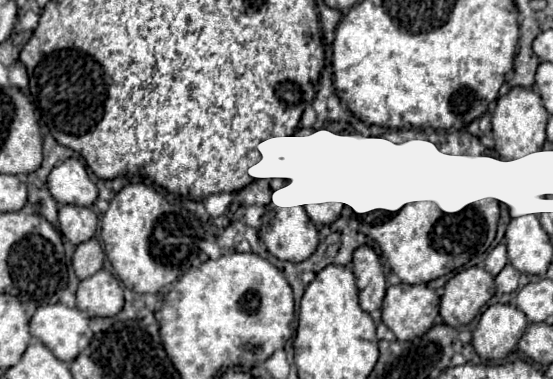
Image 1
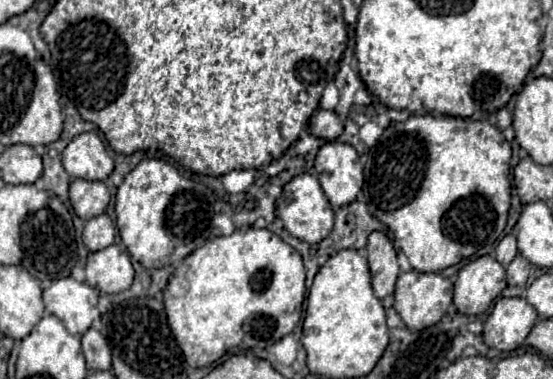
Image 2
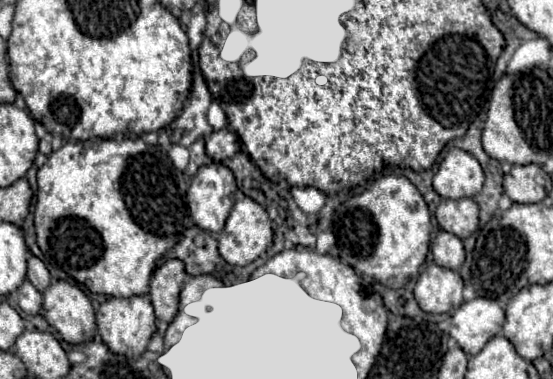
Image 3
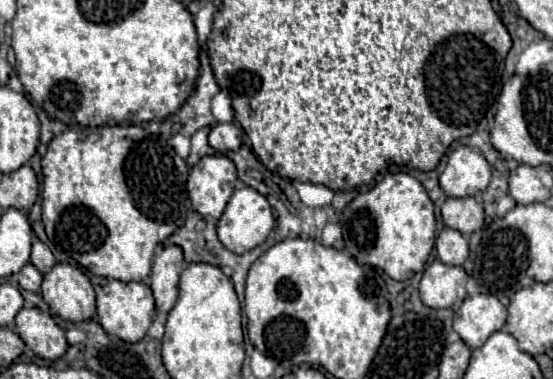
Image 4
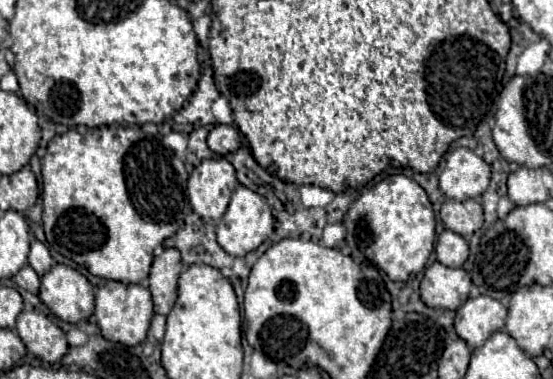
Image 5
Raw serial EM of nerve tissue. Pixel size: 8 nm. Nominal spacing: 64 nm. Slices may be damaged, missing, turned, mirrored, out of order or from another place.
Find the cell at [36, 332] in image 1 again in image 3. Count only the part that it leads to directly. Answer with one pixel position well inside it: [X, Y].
[473, 323]

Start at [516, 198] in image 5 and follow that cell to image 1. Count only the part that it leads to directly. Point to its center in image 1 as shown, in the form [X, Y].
[6, 193]

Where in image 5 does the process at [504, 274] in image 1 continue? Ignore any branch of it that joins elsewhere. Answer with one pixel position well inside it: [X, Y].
[27, 279]

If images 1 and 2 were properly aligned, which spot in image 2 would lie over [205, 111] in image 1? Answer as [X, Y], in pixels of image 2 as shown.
[224, 88]

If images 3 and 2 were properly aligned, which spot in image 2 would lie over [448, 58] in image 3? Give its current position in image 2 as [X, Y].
[97, 43]

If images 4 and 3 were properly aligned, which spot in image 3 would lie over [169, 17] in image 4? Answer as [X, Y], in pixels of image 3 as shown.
[161, 30]

